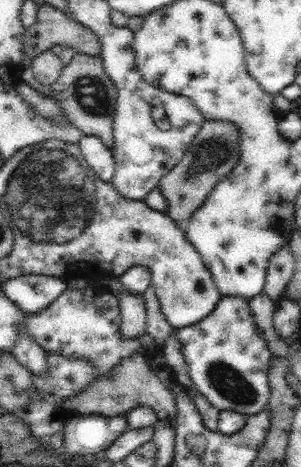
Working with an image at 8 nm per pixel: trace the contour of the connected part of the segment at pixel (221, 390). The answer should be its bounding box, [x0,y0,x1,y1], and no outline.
[174,297,270,417]

